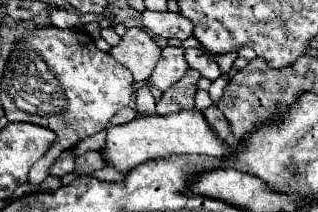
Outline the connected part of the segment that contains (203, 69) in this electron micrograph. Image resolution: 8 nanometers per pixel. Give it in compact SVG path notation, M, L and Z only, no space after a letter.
M186 49L186 61L192 69L200 71L200 75L210 79L210 81L214 81L222 75L222 71L220 71L218 63L214 61L214 57L204 53L202 49Z

